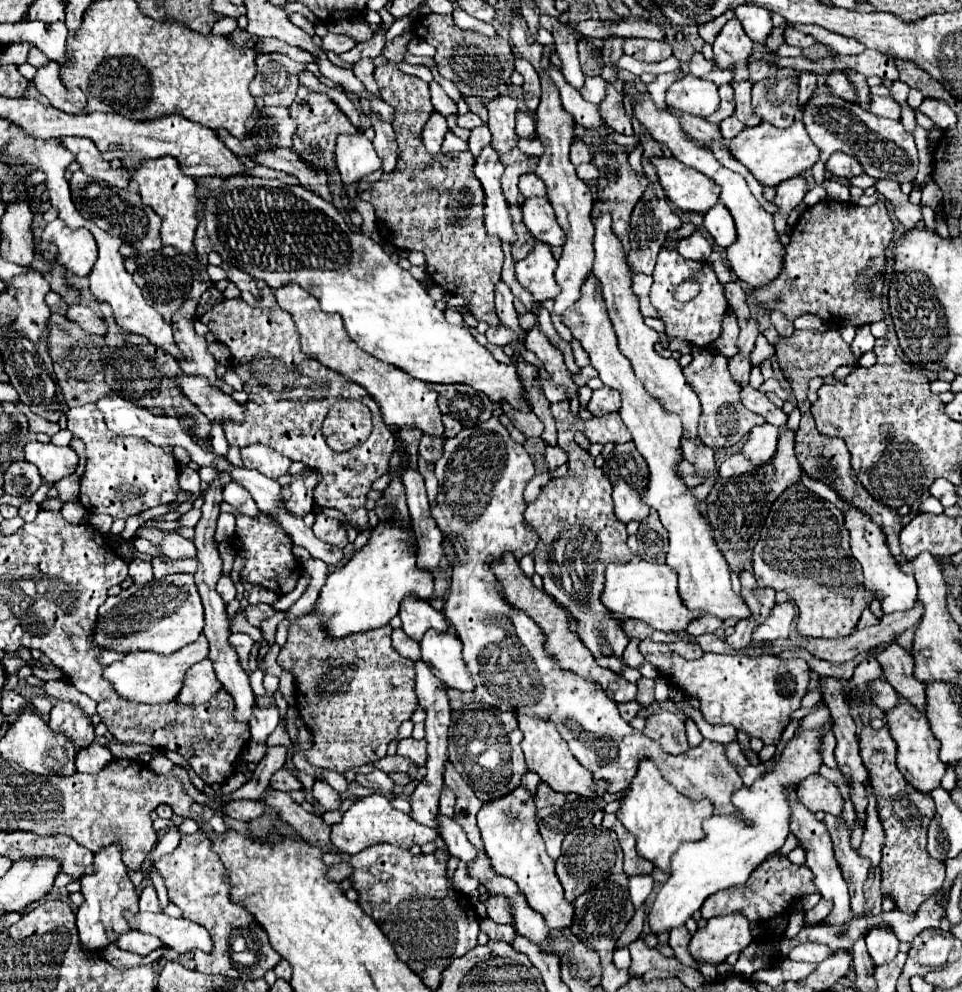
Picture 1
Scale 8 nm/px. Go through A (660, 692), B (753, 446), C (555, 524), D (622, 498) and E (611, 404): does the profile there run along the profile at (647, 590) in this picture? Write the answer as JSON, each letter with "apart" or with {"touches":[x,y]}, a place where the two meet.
{"A":"apart","B":"apart","C":{"touches":[604,581]},"D":"apart","E":"apart"}

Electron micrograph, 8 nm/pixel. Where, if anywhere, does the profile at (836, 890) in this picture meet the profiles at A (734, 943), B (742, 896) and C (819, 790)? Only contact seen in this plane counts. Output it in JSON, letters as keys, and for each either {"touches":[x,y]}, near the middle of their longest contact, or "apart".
{"A":"apart","B":{"touches":[812,877]},"C":{"touches":[803,804]}}

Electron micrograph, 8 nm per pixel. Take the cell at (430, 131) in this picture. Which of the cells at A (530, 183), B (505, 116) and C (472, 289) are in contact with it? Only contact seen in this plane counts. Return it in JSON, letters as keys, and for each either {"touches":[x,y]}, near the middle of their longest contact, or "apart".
{"A":"apart","B":"apart","C":{"touches":[423,141]}}

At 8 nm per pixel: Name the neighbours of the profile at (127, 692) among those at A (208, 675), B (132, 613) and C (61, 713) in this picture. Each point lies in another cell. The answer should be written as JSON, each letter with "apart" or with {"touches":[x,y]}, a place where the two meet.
{"A":{"touches":[185,675]},"B":{"touches":[164,654]},"C":"apart"}

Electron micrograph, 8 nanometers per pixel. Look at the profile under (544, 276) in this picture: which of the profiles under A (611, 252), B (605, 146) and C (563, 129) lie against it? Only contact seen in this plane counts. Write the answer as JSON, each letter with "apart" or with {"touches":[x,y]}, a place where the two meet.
{"A":"apart","B":"apart","C":{"touches":[556,280]}}

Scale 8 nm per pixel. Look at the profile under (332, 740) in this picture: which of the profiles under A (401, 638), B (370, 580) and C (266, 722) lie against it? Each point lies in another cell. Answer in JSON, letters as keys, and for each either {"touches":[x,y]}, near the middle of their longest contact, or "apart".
{"A":{"touches":[396,650]},"B":{"touches":[344,636]},"C":"apart"}

